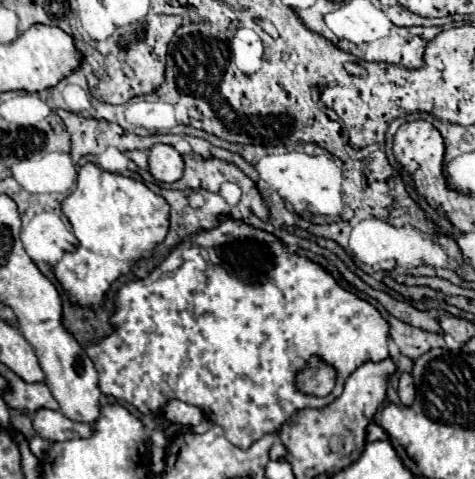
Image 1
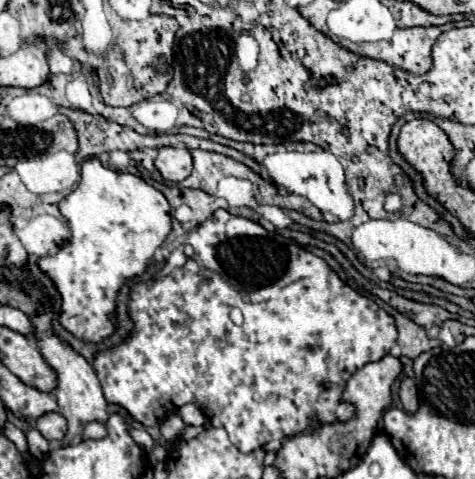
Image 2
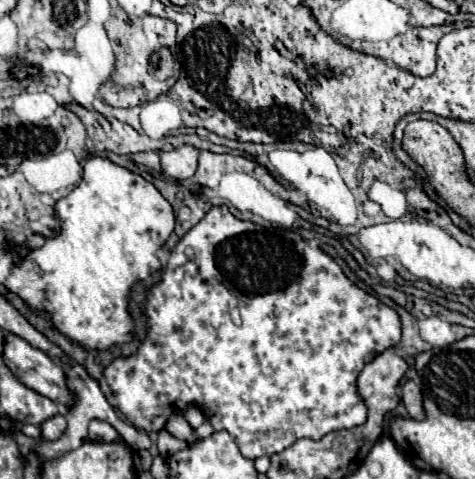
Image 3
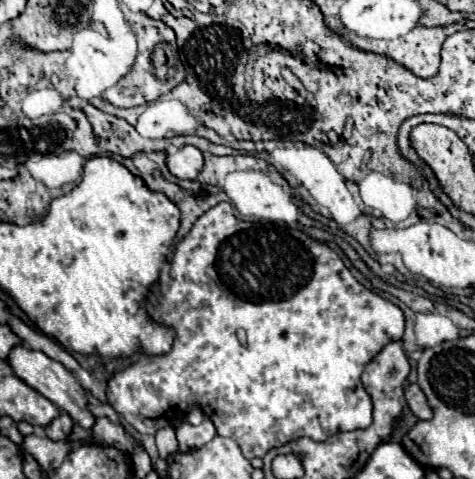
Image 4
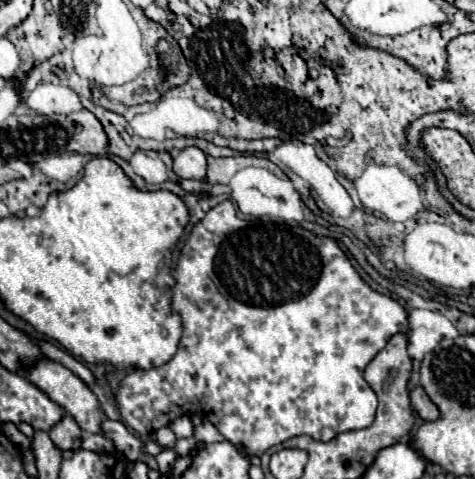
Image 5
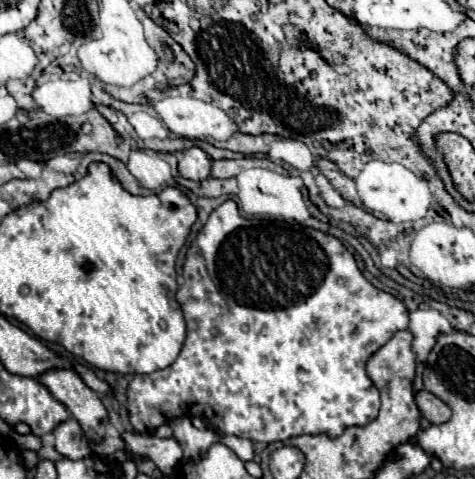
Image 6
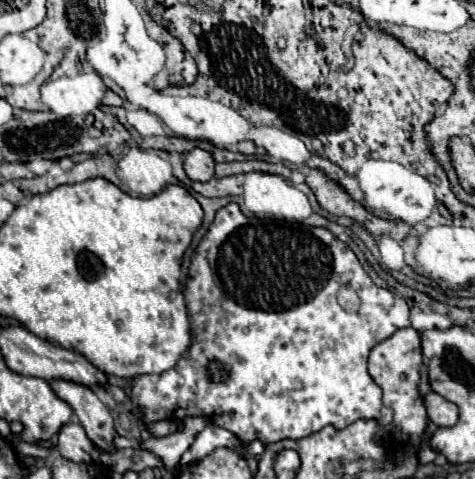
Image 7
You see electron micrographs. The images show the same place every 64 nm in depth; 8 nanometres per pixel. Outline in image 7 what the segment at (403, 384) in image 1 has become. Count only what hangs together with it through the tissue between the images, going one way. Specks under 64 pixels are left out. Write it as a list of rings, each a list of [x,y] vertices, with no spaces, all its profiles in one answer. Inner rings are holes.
[[[428,392],[422,400],[424,400],[424,406],[426,406],[428,418],[436,426],[454,426],[456,424],[456,420],[458,420],[458,408],[456,408],[456,404],[444,400],[436,392]]]

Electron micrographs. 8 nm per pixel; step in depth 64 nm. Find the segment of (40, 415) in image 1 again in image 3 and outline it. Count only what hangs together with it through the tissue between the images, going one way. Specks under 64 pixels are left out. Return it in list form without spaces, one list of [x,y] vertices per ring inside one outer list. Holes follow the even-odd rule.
[[[56,414],[56,416],[48,418],[48,420],[44,420],[40,424],[40,430],[42,430],[44,440],[58,440],[66,430],[66,418],[62,414]]]

